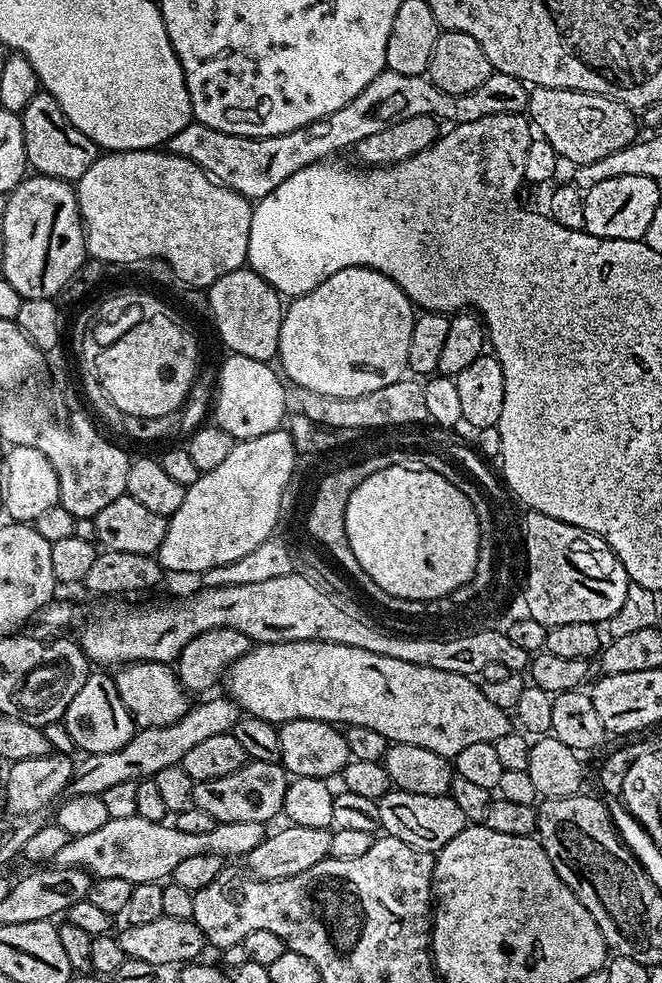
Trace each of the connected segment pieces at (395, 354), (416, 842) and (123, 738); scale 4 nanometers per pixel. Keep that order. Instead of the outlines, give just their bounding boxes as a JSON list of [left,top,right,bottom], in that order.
[[274,268,412,398],[376,790,470,853],[62,676,134,756]]

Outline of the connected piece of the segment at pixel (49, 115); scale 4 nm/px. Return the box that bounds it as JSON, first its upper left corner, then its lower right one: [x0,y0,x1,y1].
[20,94,98,182]

